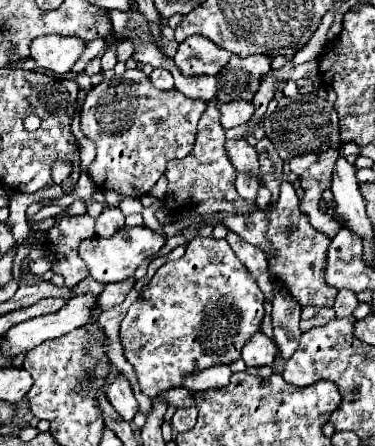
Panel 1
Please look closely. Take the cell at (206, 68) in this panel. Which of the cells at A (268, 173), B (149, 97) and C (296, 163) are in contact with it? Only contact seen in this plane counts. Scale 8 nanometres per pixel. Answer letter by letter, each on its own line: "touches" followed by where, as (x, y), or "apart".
A: apart
B: apart
C: apart

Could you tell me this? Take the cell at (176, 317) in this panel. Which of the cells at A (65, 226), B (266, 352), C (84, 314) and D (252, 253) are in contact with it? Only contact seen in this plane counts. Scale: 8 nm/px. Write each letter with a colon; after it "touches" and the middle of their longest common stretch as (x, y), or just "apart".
A: apart
B: touches (247, 341)
C: apart
D: touches (245, 267)

